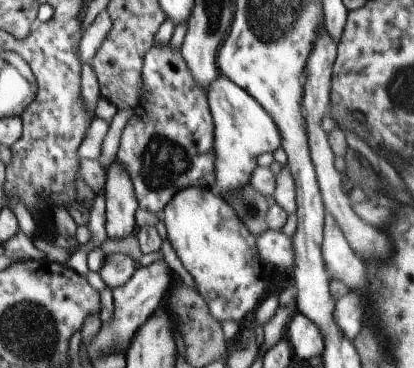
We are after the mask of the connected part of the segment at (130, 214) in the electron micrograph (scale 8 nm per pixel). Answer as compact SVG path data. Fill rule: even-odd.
M115 160L107 167L104 187L104 231L107 239L123 239L134 234L137 199L125 167Z

